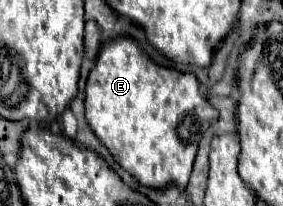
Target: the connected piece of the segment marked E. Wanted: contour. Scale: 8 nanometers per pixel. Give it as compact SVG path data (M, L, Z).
M115 37L115 41L107 41L101 47L97 63L87 79L85 115L89 127L109 149L111 157L133 179L153 189L165 189L167 185L183 189L187 185L199 141L207 127L219 119L217 109L213 109L211 103L201 95L199 81L193 73L181 73L153 63L131 37Z

